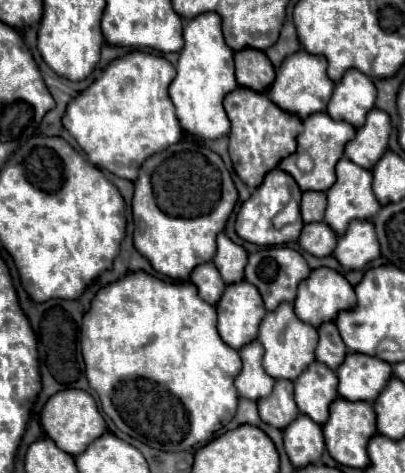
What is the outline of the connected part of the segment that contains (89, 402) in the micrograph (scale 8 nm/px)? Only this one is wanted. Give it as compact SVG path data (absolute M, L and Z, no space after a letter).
M65 389L55 393L41 411L41 425L47 437L53 439L55 445L69 455L83 453L89 443L93 443L99 435L105 433L105 419L101 417L95 399L87 391L79 389Z

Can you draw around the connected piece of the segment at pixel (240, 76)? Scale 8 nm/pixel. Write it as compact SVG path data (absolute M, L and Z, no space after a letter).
M243 49L235 53L235 77L241 87L267 93L273 85L275 69L263 51Z

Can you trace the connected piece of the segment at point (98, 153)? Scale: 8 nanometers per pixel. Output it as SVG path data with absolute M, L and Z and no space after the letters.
M133 51L111 61L103 75L67 105L63 125L93 165L135 181L147 157L181 139L179 119L175 119L175 107L167 93L173 77L175 67L163 57Z

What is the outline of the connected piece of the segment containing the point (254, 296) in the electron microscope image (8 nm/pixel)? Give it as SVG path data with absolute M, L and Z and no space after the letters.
M247 281L235 283L235 287L225 287L223 299L217 303L217 331L229 347L241 349L257 339L259 323L265 313L259 291Z

